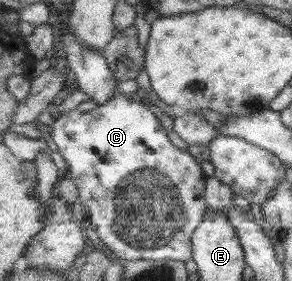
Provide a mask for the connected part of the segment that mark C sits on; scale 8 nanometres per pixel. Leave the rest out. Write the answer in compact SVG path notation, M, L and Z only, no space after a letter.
M123 93L115 95L112 99L108 100L106 104L97 105L89 112L79 111L77 108L67 111L61 115L56 116L55 120L50 122L50 133L53 142L57 145L59 153L64 157L67 162L68 175L74 179L80 193L80 203L87 213L87 222L89 222L97 231L102 243L111 249L116 257L136 261L144 259L148 261L162 261L162 260L178 260L190 261L193 259L193 242L191 237L194 235L199 225L204 223L209 207L207 206L207 176L200 165L200 159L191 155L188 150L182 150L176 147L170 139L168 139L168 132L164 129L164 125L160 123L160 119L152 113L150 107L136 101L133 97Z

